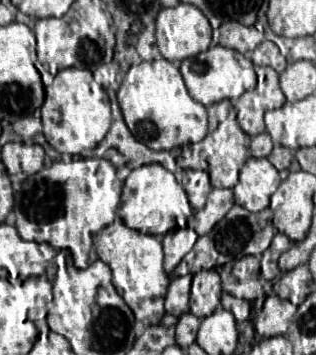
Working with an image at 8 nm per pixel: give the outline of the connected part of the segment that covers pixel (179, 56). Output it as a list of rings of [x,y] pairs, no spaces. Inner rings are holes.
[[[193,4],[163,8],[157,16],[157,48],[167,60],[185,60],[211,44],[211,24]]]

